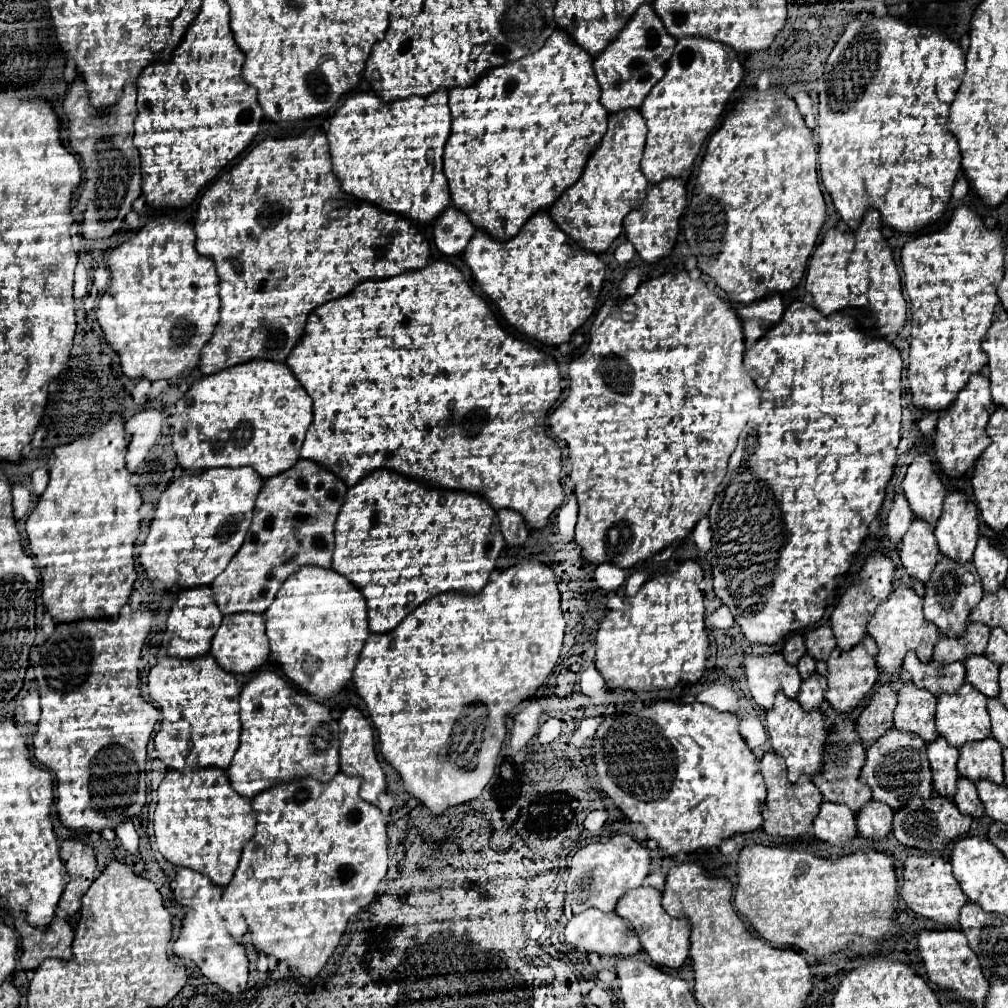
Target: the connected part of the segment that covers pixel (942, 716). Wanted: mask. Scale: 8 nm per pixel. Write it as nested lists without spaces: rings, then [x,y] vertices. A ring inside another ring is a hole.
[[[969,683],[957,695],[941,695],[937,699],[935,729],[955,749],[961,749],[967,741],[991,737],[987,697]]]

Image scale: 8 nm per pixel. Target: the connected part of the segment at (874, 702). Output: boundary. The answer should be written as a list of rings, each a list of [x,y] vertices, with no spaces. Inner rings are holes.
[[[881,685],[871,695],[867,707],[857,719],[857,733],[865,749],[869,749],[885,731],[893,729],[893,711],[897,705],[897,695],[891,685]]]

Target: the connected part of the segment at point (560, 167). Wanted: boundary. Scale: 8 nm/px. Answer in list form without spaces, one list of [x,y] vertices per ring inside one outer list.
[[[557,29],[549,37],[549,43],[545,43],[541,51],[527,55],[525,59],[519,59],[515,63],[507,63],[503,67],[491,69],[471,87],[465,87],[465,89],[455,87],[453,91],[449,91],[449,109],[451,109],[451,117],[453,117],[453,129],[451,129],[451,137],[445,145],[443,161],[445,161],[445,175],[449,179],[453,205],[459,211],[463,211],[477,229],[483,229],[483,231],[487,231],[487,235],[493,235],[493,239],[501,239],[501,241],[513,239],[513,235],[517,235],[517,231],[521,231],[521,227],[525,225],[525,221],[529,217],[533,217],[535,213],[541,213],[541,211],[549,211],[551,205],[555,203],[555,199],[559,199],[561,193],[565,189],[569,189],[581,177],[581,171],[589,159],[589,153],[593,153],[597,149],[597,143],[603,139],[605,127],[607,127],[609,113],[605,111],[605,107],[601,107],[599,97],[601,97],[601,91],[599,91],[597,79],[593,75],[593,57],[589,57],[589,53],[583,51],[577,43],[573,43],[573,39],[569,39],[569,35],[565,35],[565,31],[561,31],[561,29]]]

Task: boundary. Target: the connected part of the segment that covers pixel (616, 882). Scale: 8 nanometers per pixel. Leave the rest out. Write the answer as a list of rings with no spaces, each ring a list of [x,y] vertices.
[[[615,835],[607,843],[591,843],[579,849],[569,865],[569,875],[564,880],[567,887],[567,903],[573,913],[581,913],[589,907],[595,907],[603,913],[615,911],[617,901],[631,889],[643,885],[643,879],[649,875],[651,857],[649,851],[633,841],[629,835]]]

